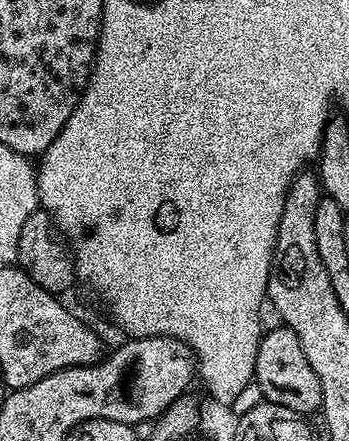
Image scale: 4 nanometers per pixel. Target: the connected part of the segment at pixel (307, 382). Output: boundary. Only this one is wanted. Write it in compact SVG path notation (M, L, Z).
M278 327L262 336L253 375L261 388L262 398L268 404L282 405L302 415L316 414L320 410L319 375L311 371L311 363L307 363L307 355L303 355L303 347L299 347L299 335L295 335L295 331Z

